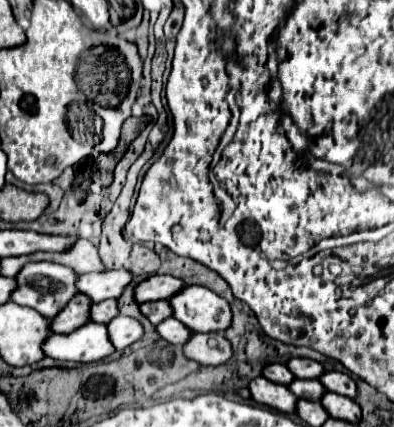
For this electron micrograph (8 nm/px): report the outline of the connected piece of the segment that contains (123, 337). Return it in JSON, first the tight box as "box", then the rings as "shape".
{"box":[107,315,143,351],"shape":[[[117,315],[113,321],[107,323],[107,333],[109,333],[109,341],[115,345],[115,349],[121,351],[143,335],[143,327],[137,319]]]}

